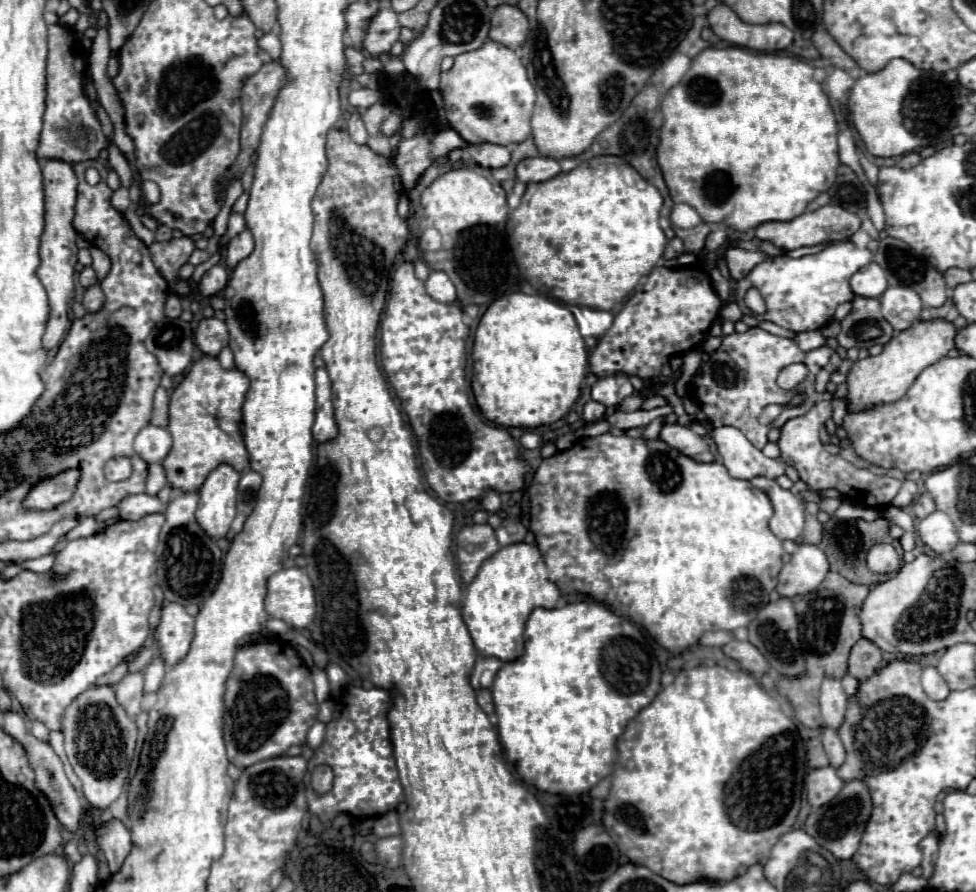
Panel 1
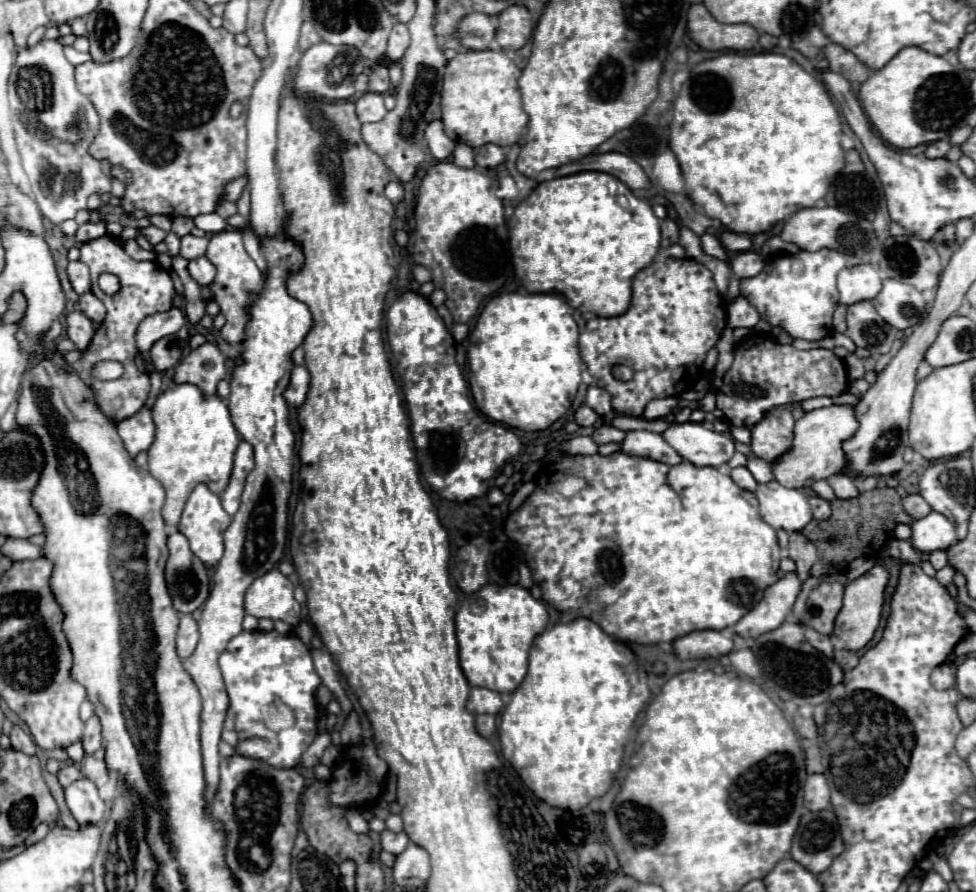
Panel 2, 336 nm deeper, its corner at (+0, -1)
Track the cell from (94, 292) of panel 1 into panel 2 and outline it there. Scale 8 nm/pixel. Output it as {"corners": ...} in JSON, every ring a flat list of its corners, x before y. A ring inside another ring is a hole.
{"corners":[[87,292,87,294,83,294,79,298,79,308,81,308,83,314,87,314,95,322,103,322,105,320,105,306,103,306,103,302,97,296,93,296,91,292]]}

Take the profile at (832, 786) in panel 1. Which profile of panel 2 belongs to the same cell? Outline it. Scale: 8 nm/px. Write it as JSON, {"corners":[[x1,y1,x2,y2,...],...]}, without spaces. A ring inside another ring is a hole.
{"corners":[[811,774,805,782,805,808,811,812,829,808,829,786,823,774]]}

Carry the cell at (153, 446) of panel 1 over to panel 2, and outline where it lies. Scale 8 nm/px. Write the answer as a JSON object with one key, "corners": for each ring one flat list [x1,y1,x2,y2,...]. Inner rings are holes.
{"corners":[[143,406,137,414,133,414,133,418,121,420,117,424,117,430,131,456,139,454,141,450,147,450,155,438,155,424,147,406]]}

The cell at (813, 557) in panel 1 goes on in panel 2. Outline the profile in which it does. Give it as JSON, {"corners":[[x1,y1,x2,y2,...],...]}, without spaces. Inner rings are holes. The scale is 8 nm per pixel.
{"corners":[[785,574,773,586,769,586,763,600,749,614,745,614,745,618,741,618,737,626,733,626,735,634,739,634,741,638,757,638,781,626,781,622,785,622,785,618,789,616,799,590,801,580,797,578,797,574]]}

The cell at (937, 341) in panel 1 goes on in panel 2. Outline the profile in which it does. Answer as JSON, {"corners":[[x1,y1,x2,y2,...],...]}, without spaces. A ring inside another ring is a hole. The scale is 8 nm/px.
{"corners":[[829,406,803,414,793,428,793,446,777,458,777,462,769,462,775,480,787,488,803,488,811,486,817,480,829,478,833,474,841,474,845,470,845,456,841,450,843,440,851,438,857,430,857,418,853,416,851,406]]}

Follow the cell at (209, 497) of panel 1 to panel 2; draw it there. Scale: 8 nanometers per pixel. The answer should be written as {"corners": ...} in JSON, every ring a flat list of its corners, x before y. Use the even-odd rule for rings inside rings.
{"corners":[[199,484,191,492,191,496,183,508,177,530,189,540,193,554,197,558,201,558,201,562,205,562,205,566,215,566,223,556,223,534,229,524,231,524,231,516,223,510,219,496,213,494,205,484]]}

